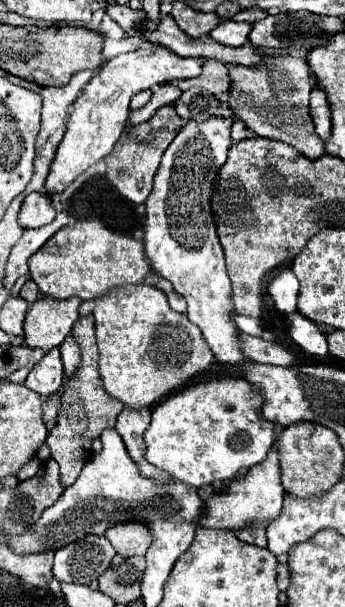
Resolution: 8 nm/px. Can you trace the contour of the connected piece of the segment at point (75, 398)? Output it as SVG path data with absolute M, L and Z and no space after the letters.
M91 314L83 316L83 318L79 318L75 322L73 336L81 346L83 362L81 362L81 368L75 372L75 376L71 380L67 380L67 384L61 388L63 408L59 412L59 418L57 418L57 426L49 434L51 458L61 468L59 482L65 488L71 486L77 480L83 464L91 456L93 438L97 438L105 428L113 428L115 422L117 422L119 412L123 410L123 402L119 402L117 398L109 396L103 390L103 380L99 376L99 370L97 370L99 352L97 352L97 344L95 344L95 330L93 330L93 316Z

